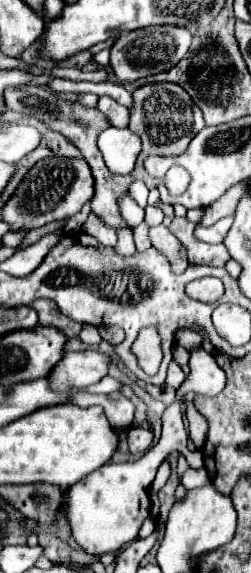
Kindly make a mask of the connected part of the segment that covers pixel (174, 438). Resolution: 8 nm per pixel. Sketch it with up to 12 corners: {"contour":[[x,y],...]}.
{"contour":[[181,403],[141,459],[109,463],[63,493],[63,515],[89,555],[119,551],[149,517],[149,487],[172,451],[193,469]]}

